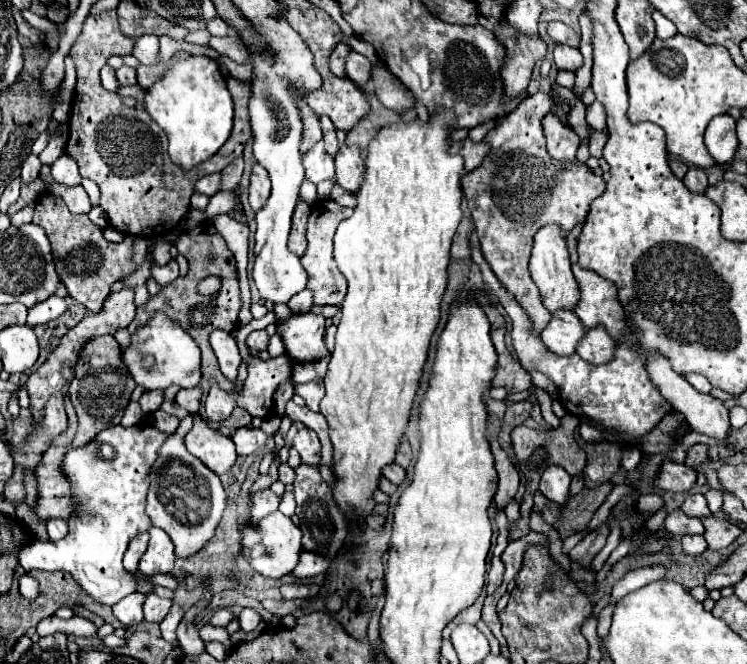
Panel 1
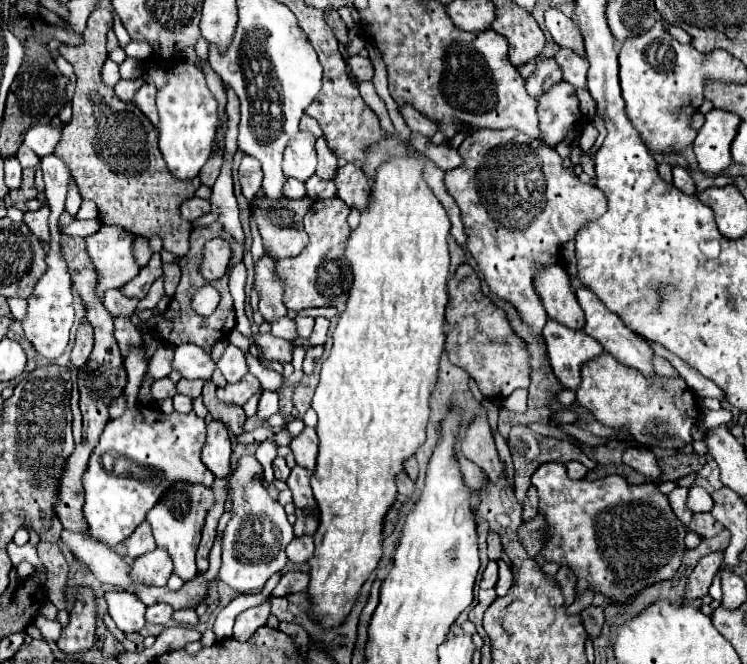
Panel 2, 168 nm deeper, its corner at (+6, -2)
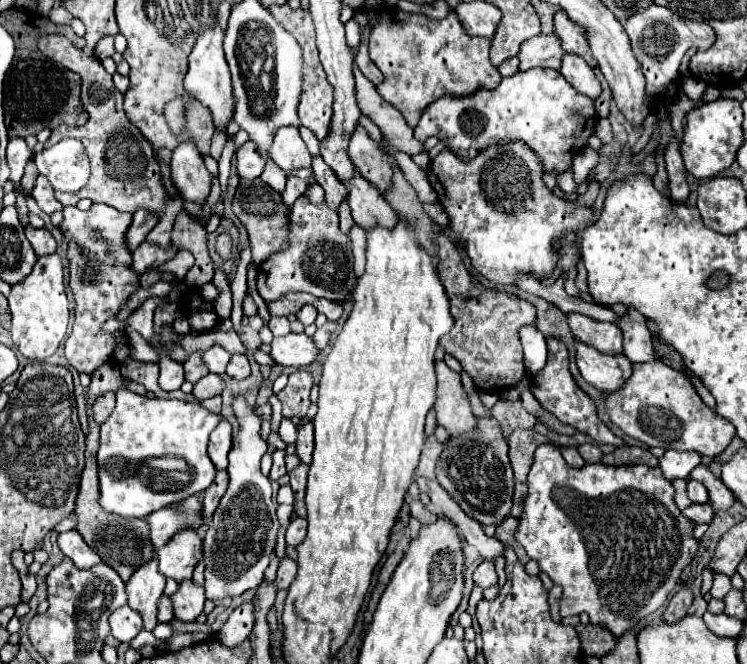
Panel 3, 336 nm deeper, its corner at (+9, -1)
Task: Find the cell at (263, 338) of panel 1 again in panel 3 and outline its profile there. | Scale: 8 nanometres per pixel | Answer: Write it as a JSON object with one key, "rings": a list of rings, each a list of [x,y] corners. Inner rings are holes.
{"rings":[[[290,333],[286,337],[274,337],[270,355],[278,365],[284,367],[306,367],[318,359],[320,349],[314,343],[314,337],[306,333]]]}

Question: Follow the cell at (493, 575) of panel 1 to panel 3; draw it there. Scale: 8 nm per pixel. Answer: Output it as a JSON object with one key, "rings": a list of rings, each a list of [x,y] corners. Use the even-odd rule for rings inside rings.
{"rings":[[[482,561],[474,571],[474,583],[482,589],[488,589],[488,587],[496,585],[496,581],[498,581],[498,577],[496,577],[496,571],[494,571],[494,563]]]}

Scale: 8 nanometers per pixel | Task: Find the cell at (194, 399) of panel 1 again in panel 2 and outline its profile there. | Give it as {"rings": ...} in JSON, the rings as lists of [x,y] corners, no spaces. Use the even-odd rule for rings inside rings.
{"rings":[[[179,380],[177,382],[177,392],[179,394],[185,394],[185,396],[189,396],[189,398],[197,398],[197,396],[201,396],[201,390],[203,390],[203,382],[205,380]]]}

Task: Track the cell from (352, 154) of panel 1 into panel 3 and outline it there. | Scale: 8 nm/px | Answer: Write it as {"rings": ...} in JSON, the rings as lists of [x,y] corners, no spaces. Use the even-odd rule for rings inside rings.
{"rings":[[[356,175],[346,183],[348,187],[348,205],[352,209],[352,217],[356,225],[362,229],[372,229],[372,225],[384,225],[392,229],[396,225],[398,213],[388,205],[388,201],[380,195],[380,191],[368,183],[362,175]]]}

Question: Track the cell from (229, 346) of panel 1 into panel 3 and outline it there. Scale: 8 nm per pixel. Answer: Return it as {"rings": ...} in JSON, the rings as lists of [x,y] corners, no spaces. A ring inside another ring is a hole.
{"rings":[[[232,355],[228,367],[226,367],[226,375],[232,379],[246,379],[250,375],[250,363],[246,359],[246,355]]]}

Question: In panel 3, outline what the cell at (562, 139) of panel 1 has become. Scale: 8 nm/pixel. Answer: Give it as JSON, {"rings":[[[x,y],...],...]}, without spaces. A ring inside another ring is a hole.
{"rings":[[[388,7],[380,11],[378,23],[370,33],[368,43],[370,59],[378,65],[378,69],[384,73],[384,83],[380,83],[376,89],[382,99],[392,103],[406,119],[406,123],[414,129],[424,109],[444,95],[468,95],[476,91],[476,87],[496,87],[500,83],[498,69],[490,63],[490,41],[484,37],[468,37],[456,17],[456,13],[450,13],[446,19],[428,19],[424,15],[410,15],[396,7]]]}

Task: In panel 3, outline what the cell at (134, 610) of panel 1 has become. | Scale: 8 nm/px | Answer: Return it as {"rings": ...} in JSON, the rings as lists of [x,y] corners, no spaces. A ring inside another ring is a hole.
{"rings":[[[124,605],[110,615],[110,627],[112,627],[112,635],[118,641],[128,643],[142,631],[142,617],[140,617],[140,613],[136,613],[128,605]]]}

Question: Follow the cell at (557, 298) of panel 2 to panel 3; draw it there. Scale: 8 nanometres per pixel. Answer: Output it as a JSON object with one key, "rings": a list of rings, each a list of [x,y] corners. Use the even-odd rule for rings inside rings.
{"rings":[[[570,313],[568,323],[578,341],[596,347],[602,353],[622,353],[622,331],[614,323],[602,323],[592,317]]]}

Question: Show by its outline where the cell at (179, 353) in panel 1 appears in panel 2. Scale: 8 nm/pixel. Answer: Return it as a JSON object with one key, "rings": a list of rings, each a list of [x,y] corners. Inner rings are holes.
{"rings":[[[191,344],[175,346],[171,366],[173,366],[173,370],[177,370],[181,374],[181,378],[187,378],[187,380],[211,378],[213,370],[217,368],[215,362],[211,360],[211,356],[205,354],[203,348],[191,346]]]}

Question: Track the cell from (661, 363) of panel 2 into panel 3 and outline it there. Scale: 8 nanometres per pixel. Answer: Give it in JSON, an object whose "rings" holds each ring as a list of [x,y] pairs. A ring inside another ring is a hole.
{"rings":[[[626,309],[626,313],[618,317],[618,327],[624,333],[624,355],[632,363],[646,363],[654,359],[650,331],[646,329],[642,313]]]}

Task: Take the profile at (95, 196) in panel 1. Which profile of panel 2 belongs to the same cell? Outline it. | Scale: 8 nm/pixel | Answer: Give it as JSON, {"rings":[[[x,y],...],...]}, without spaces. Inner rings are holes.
{"rings":[[[83,200],[75,217],[78,220],[91,220],[98,218],[98,209],[93,201]]]}

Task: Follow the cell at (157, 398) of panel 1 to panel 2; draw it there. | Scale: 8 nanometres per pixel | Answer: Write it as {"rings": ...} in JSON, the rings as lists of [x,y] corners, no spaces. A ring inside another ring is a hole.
{"rings":[[[161,378],[161,380],[153,382],[153,386],[151,386],[151,396],[153,396],[153,400],[157,400],[157,402],[161,402],[161,400],[165,400],[165,398],[173,398],[173,396],[175,396],[175,384],[173,384],[169,378]]]}

